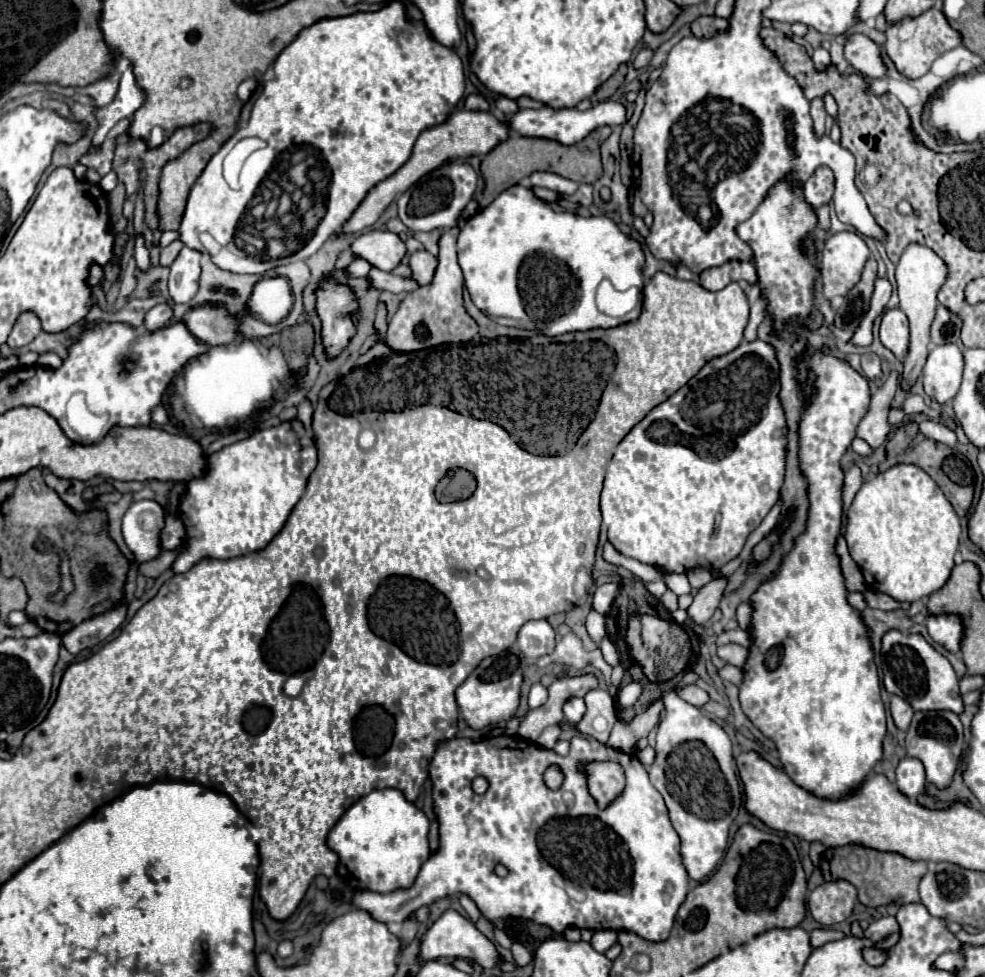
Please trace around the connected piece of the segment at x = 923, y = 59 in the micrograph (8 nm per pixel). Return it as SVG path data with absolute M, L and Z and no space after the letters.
M929 8L927 12L923 12L923 16L907 16L899 22L891 24L889 30L885 32L885 36L887 36L885 48L887 48L889 58L895 62L897 70L903 72L907 78L919 78L919 76L927 74L931 64L941 54L963 44L961 32L957 32L955 28L949 26L945 14L939 8Z

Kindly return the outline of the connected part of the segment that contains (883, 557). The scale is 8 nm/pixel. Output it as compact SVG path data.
M897 464L861 486L847 512L845 540L849 544L849 554L857 562L869 590L883 592L897 602L915 602L943 588L947 576L951 576L959 534L959 518L931 476L919 466Z

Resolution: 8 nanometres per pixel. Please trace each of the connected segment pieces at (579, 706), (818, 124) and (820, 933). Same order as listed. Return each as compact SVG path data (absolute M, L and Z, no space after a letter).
M571 698L571 700L567 700L565 706L563 706L563 712L565 712L567 722L571 722L571 724L579 722L583 718L583 714L585 714L585 702L583 702L583 698Z
M813 98L811 100L811 118L813 118L813 124L815 124L815 132L817 136L823 136L825 132L825 104L823 104L823 98Z
M819 928L819 930L813 930L811 932L811 946L813 948L819 948L831 940L841 940L845 938L843 932L837 932L837 930L831 930L831 928Z

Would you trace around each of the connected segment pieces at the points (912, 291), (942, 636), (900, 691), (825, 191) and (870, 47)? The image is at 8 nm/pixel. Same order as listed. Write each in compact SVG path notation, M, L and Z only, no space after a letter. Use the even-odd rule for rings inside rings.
M909 244L905 248L905 252L901 254L901 260L897 262L897 270L895 270L895 278L897 278L897 294L899 294L899 304L901 310L907 314L909 318L909 352L903 358L903 374L901 374L901 390L909 390L919 374L921 368L927 360L927 346L929 346L929 326L933 322L935 316L935 306L937 306L937 290L943 286L945 278L947 278L947 266L943 264L943 260L927 246L921 244Z
M927 614L927 630L937 644L945 644L953 654L959 652L959 640L963 640L963 624L959 624L959 616Z
M889 630L881 638L881 654L889 668L889 674L885 674L883 680L887 692L901 696L915 710L951 710L955 714L963 712L953 666L921 634L903 634L899 630Z
M821 166L815 170L815 174L805 182L805 200L811 206L811 210L817 210L831 202L835 192L835 176L829 168Z
M851 34L847 38L845 58L857 72L861 72L869 78L885 78L887 76L887 66L881 58L879 46L863 34Z

